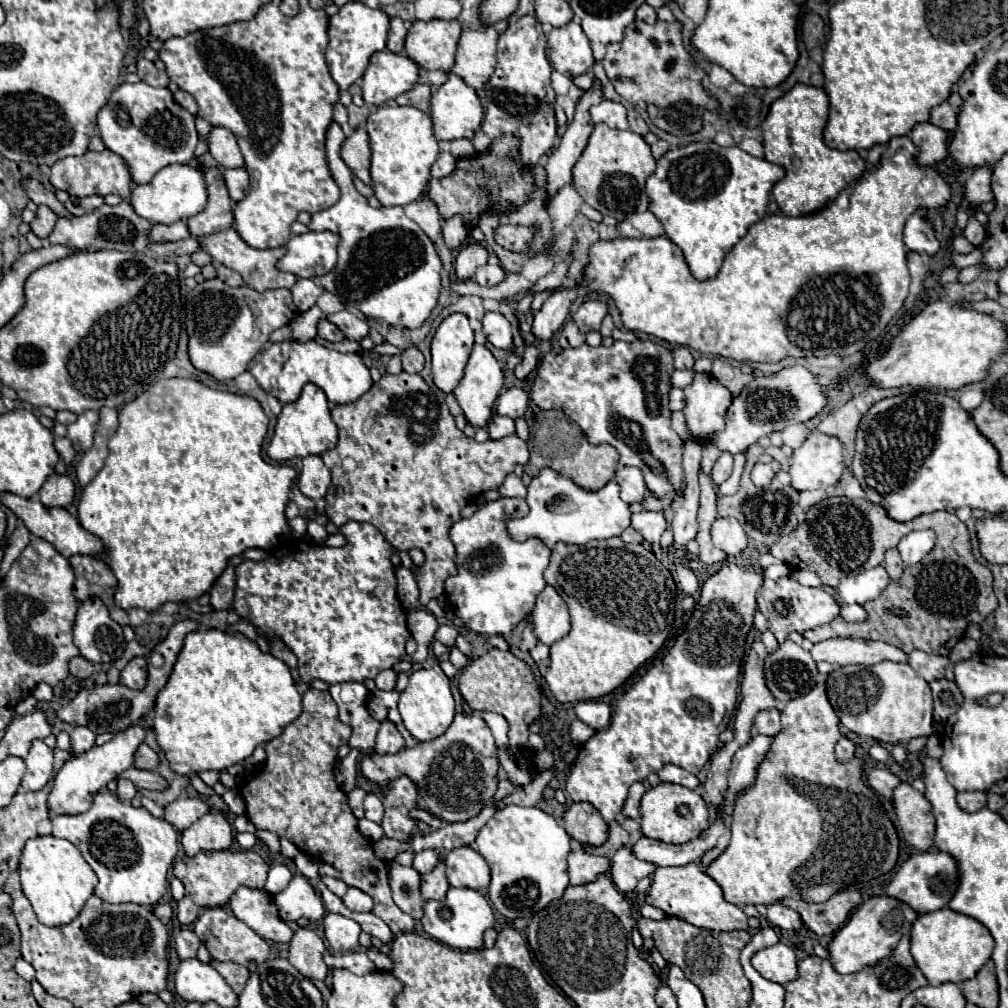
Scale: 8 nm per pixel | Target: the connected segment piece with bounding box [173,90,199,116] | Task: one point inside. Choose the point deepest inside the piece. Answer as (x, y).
(184, 98)

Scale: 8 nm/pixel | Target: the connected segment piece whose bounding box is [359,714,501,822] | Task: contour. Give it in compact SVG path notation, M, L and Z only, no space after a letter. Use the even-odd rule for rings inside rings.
M457 714L445 734L429 742L419 742L415 748L403 748L393 756L369 754L359 760L363 776L379 786L401 774L413 778L419 790L419 808L429 808L443 822L465 822L477 816L497 790L499 766L495 738L479 714Z

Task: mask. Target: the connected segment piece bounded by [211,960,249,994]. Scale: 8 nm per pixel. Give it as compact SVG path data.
M211 960L211 966L215 966L219 970L219 974L229 982L229 986L233 986L233 990L237 994L241 994L241 990L245 988L245 982L249 978L249 970L245 970L243 966L237 966L233 962L217 962L217 960Z

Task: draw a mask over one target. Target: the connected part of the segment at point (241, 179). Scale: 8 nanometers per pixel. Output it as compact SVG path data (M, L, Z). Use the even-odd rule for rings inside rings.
M225 168L223 170L223 180L227 184L229 196L237 202L245 196L247 188L249 188L249 176L245 168Z

